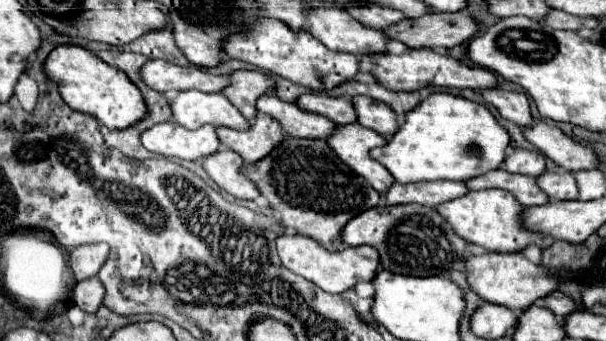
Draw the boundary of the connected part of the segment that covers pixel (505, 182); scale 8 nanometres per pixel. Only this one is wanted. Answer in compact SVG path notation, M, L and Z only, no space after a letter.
M496 169L496 171L484 173L482 177L474 177L470 181L464 181L464 183L468 189L488 189L488 187L504 189L504 191L512 193L520 201L520 205L524 205L524 207L544 205L548 201L546 193L540 191L534 177L508 173L506 169Z

